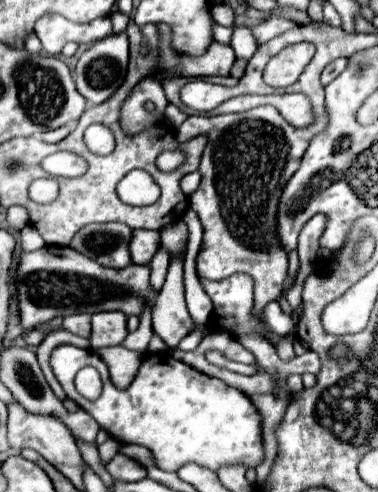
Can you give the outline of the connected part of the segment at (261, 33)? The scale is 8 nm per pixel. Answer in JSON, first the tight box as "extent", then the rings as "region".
{"extent":[252,18,296,44],"region":[[[266,18],[264,22],[260,22],[258,26],[252,28],[252,34],[254,34],[254,38],[256,38],[258,44],[264,44],[264,42],[272,40],[274,36],[278,36],[278,34],[282,34],[282,32],[294,28],[294,26],[296,26],[296,22],[292,22],[292,20],[284,20],[284,18]]]}

